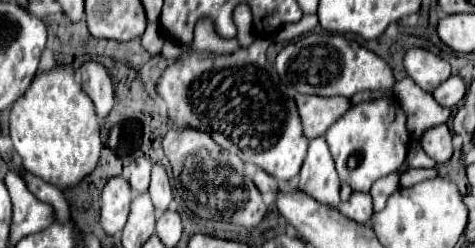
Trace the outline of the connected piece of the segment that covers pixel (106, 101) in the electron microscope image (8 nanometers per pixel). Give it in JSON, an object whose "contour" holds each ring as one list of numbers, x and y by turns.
{"contour":[[86,61,80,67,80,75,82,75,82,89,90,95,90,99,94,101,96,113,100,117,106,117,112,109,112,81,110,75,106,71,106,67,98,61]]}

